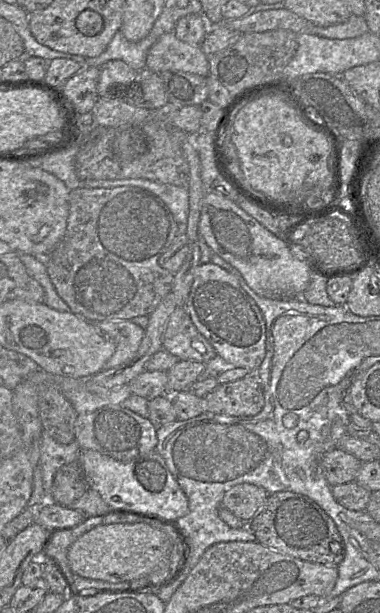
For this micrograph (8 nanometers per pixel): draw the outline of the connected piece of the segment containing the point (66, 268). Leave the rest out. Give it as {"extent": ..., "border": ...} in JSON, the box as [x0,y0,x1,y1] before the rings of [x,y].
{"extent":[42,187,178,323],"border":[[[140,187],[77,188],[70,191],[70,213],[65,235],[53,250],[42,258],[56,292],[71,308],[72,313],[93,323],[106,320],[131,320],[137,316],[150,316],[165,296],[171,292],[174,280],[174,273],[159,264],[160,256],[167,251],[178,234],[178,224],[171,211],[158,196]]]}

